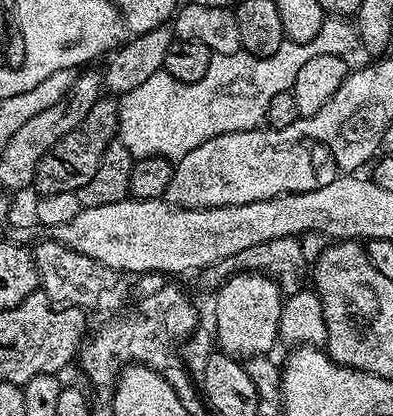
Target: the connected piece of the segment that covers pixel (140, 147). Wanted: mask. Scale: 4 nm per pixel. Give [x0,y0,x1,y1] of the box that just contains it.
[117,19,358,159]

